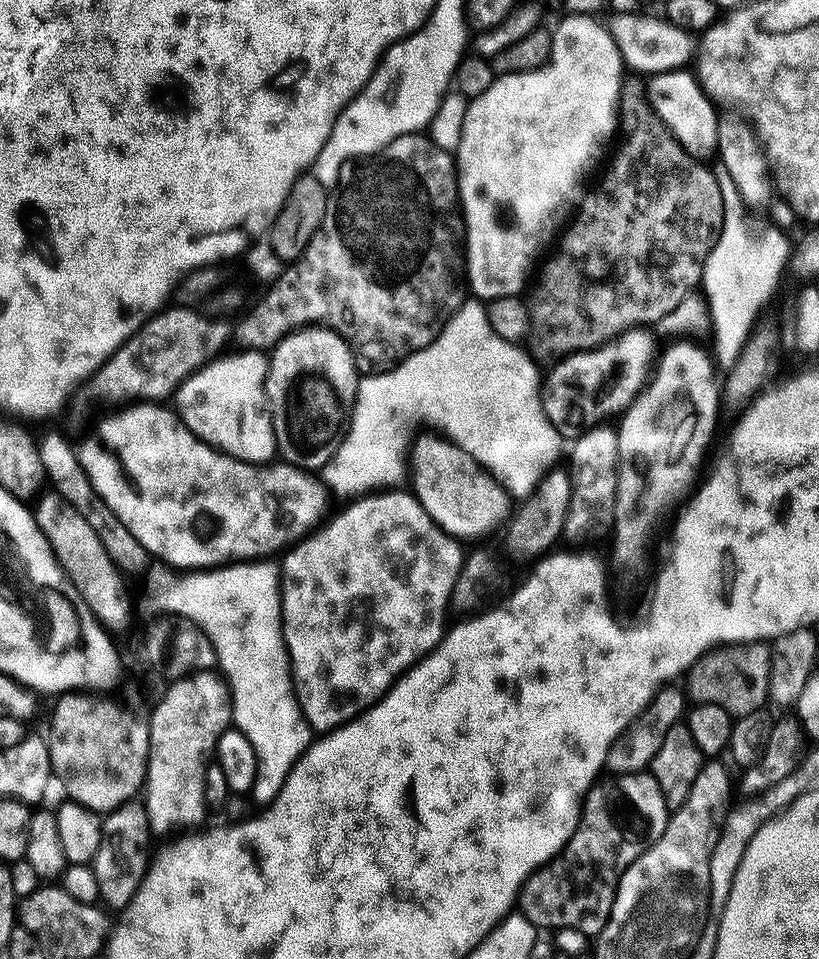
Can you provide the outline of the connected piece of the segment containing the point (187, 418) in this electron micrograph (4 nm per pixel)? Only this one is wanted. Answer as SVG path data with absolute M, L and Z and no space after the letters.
M236 350L233 356L227 354L213 358L187 376L174 393L175 411L180 420L202 442L212 448L219 448L235 460L244 460L248 464L267 464L277 455L276 435L272 425L272 415L268 409L268 395L264 383L268 377L269 357L260 350Z

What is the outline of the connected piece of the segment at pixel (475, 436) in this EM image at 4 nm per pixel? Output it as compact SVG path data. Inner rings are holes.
M475 298L465 299L464 303L460 306L459 313L445 322L444 328L434 338L434 342L430 342L422 350L418 350L412 353L411 356L401 360L399 364L389 368L387 372L365 375L357 383L356 401L352 407L352 420L348 423L348 433L344 435L344 441L338 446L334 458L330 458L330 462L322 469L323 483L335 495L337 492L340 496L348 496L347 498L355 497L357 494L372 494L377 490L392 490L397 486L403 485L400 483L403 480L405 483L406 477L410 472L410 449L414 444L412 431L415 430L416 424L425 424L428 430L439 434L443 439L452 441L453 444L457 444L462 450L466 450L466 454L473 456L507 490L509 497L512 498L516 498L516 496L520 496L519 498L531 496L537 488L545 483L544 475L560 460L560 443L562 443L562 437L557 428L550 422L550 418L546 418L546 414L544 413L541 369L519 343L507 340L506 338L498 338L498 334L494 334L494 326L490 326L487 307Z

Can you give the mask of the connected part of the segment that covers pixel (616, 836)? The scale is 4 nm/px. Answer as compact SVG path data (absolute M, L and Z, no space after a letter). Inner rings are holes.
M651 771L625 772L608 779L612 780L601 779L593 784L584 797L580 821L564 849L554 859L536 869L520 888L519 911L537 930L569 928L581 931L589 938L599 936L612 913L622 874L650 845L658 842L658 838L662 838L662 830L666 830L670 809Z

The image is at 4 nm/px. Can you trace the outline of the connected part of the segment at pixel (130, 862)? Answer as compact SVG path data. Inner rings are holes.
M133 798L127 804L119 804L114 811L103 817L104 833L94 861L94 871L100 882L103 899L117 900L117 905L120 906L132 901L136 887L144 881L150 853L153 851L154 833L148 821L148 809L138 801L139 799Z

